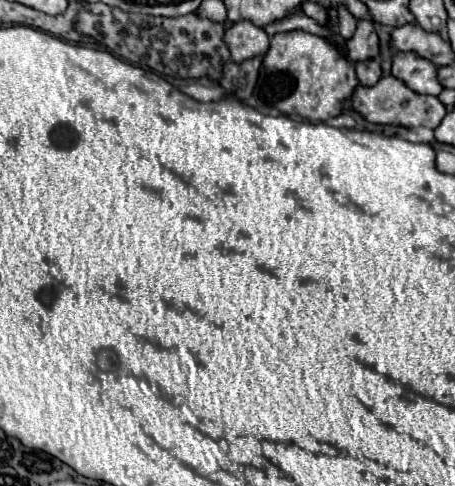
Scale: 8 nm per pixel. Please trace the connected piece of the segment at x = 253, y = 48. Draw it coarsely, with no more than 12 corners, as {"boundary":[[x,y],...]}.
{"boundary":[[249,20],[227,28],[235,62],[249,60],[269,50],[271,38]]}

